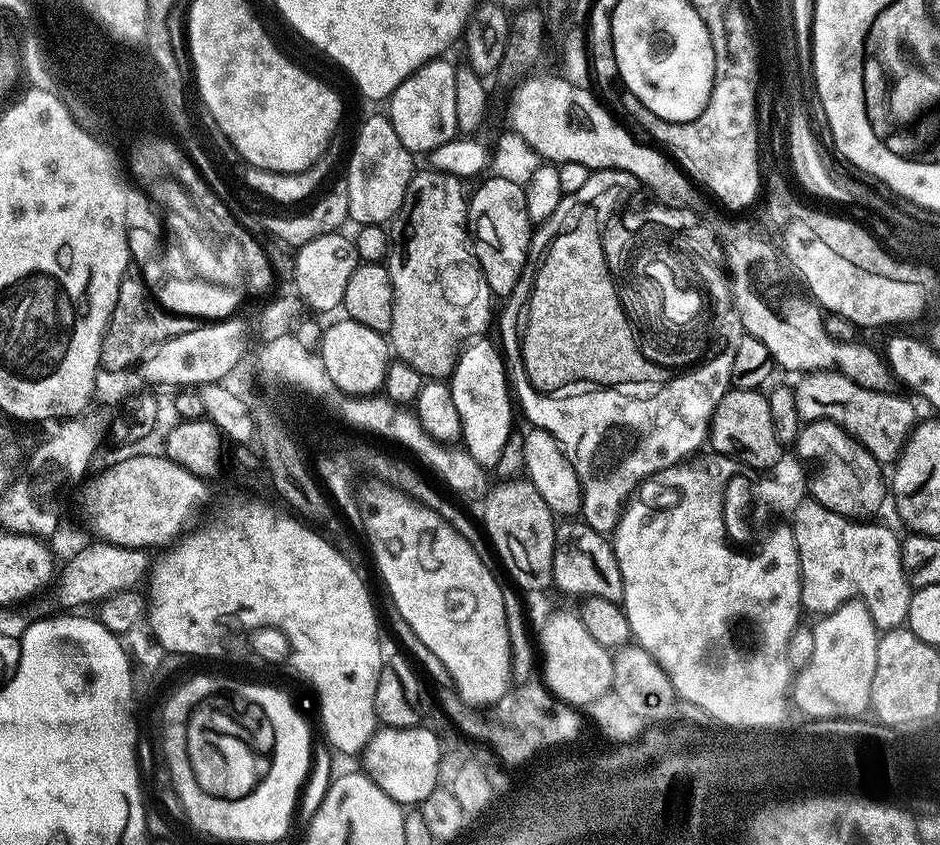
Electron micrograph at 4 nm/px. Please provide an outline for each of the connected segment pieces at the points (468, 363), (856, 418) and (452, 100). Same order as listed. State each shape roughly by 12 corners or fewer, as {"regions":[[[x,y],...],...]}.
{"regions":[[[488,338],[450,377],[464,451],[495,469],[514,431],[508,369]],[[837,370],[794,384],[801,421],[845,428],[881,466],[918,423],[895,391]],[[426,62],[394,89],[386,115],[402,146],[457,139],[456,70]]]}

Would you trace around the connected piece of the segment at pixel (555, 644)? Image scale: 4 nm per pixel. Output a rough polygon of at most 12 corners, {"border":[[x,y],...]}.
{"border":[[575,611],[540,612],[543,683],[567,704],[611,688],[613,653]]}

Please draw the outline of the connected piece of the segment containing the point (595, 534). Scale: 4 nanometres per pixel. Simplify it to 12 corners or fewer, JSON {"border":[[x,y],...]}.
{"border":[[580,518],[557,523],[557,589],[624,598],[611,539]]}

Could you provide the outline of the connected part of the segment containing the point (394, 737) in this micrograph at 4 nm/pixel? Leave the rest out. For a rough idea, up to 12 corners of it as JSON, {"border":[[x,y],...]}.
{"border":[[381,727],[363,771],[401,806],[438,787],[442,744],[424,727]]}

